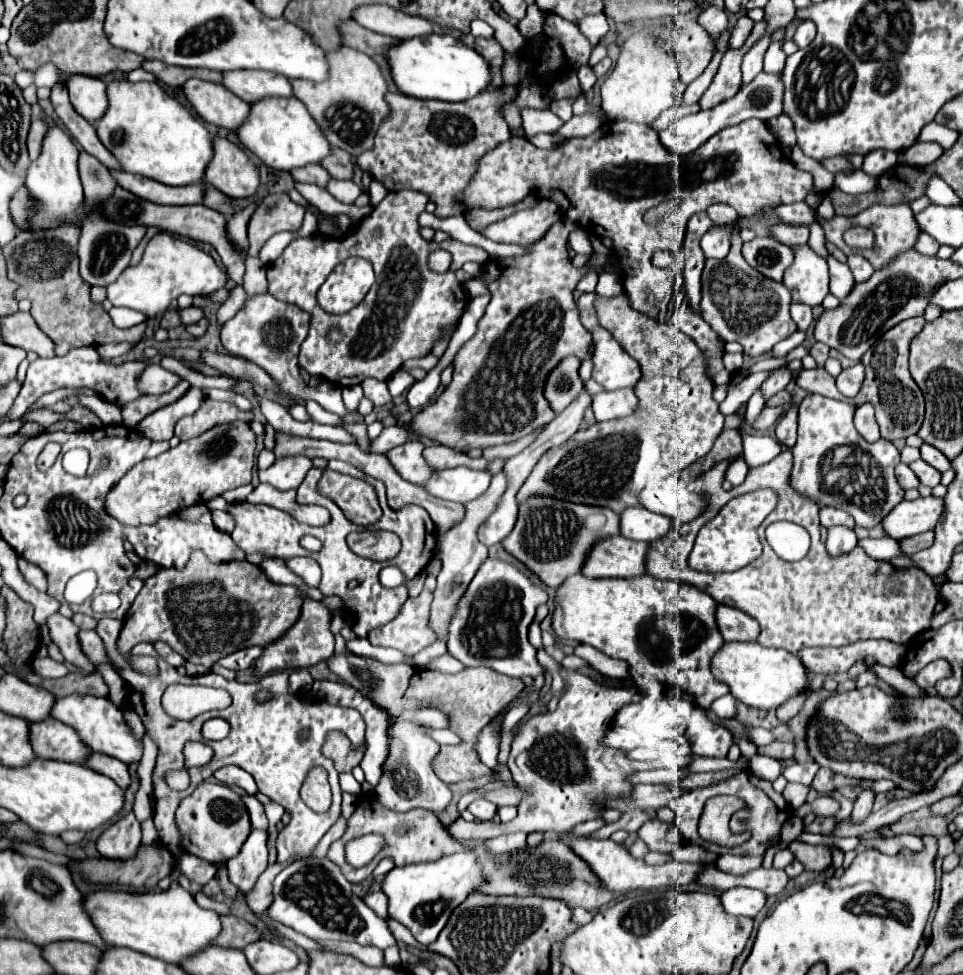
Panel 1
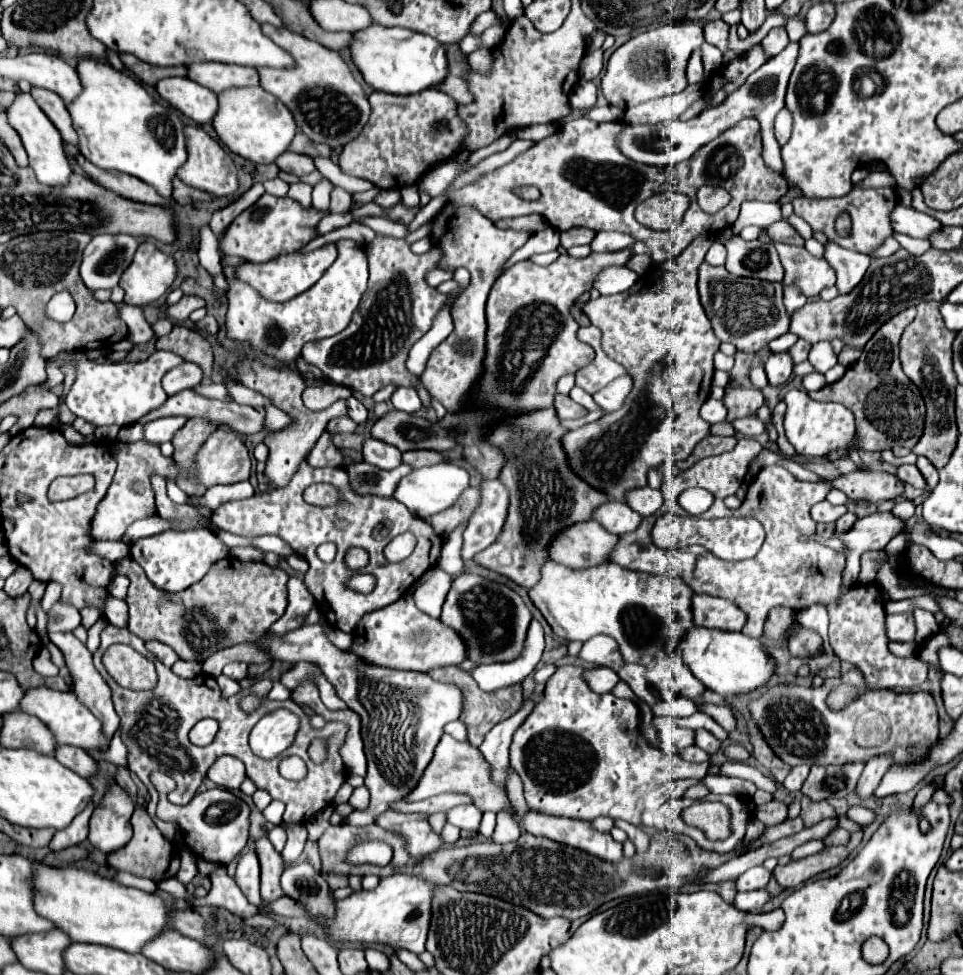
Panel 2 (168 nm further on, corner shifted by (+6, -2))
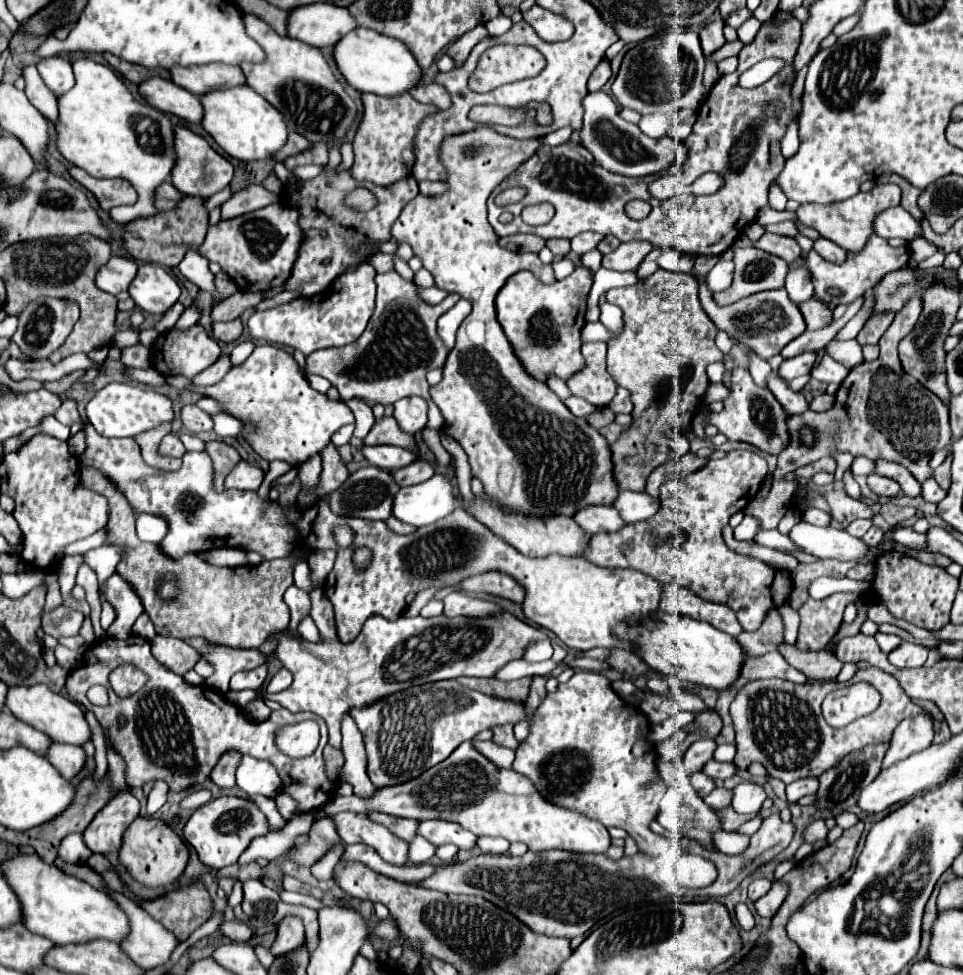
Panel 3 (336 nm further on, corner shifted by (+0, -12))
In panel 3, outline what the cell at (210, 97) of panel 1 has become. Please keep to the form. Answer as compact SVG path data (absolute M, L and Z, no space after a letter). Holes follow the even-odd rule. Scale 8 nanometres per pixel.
M153 77L151 81L143 81L139 87L141 97L163 113L177 115L189 123L203 121L203 105L201 99L187 89L175 85L173 81L163 81L161 77Z

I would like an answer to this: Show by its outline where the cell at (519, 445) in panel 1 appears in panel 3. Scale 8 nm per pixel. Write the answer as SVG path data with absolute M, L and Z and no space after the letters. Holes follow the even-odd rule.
M417 459L417 461L409 463L407 467L395 471L393 477L395 477L395 481L399 481L401 487L405 487L405 485L423 483L423 481L427 481L433 473L435 473L435 467L433 467L429 461L425 461L425 459Z

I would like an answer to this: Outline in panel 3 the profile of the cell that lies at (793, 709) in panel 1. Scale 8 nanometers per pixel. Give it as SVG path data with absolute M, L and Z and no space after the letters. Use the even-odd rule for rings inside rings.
M799 521L789 537L805 551L819 559L839 559L839 561L861 561L869 555L869 545L861 537L849 535L845 529L835 527L815 527Z

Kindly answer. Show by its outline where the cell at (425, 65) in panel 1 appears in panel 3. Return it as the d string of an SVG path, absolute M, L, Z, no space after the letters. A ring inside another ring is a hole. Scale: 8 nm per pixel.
M357 27L349 33L349 37L343 37L343 41L335 45L335 61L351 87L361 93L373 93L381 97L397 97L411 91L423 75L421 65L415 61L415 55L403 41L365 27Z

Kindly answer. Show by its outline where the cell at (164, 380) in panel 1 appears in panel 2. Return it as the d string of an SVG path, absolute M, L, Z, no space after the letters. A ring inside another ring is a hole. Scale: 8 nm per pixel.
M181 363L181 367L173 367L171 371L165 373L163 377L163 389L167 395L175 395L183 389L191 389L195 385L199 385L203 379L203 371L201 367L197 367L197 363Z

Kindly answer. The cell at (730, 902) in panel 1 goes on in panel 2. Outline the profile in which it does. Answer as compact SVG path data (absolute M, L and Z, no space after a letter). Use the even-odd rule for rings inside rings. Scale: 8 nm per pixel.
M757 889L757 891L747 891L747 893L737 893L735 897L735 907L739 911L757 911L769 901L767 889Z

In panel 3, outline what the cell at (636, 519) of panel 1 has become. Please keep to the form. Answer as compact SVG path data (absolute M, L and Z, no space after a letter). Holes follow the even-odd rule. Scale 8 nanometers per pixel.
M595 505L591 509L583 509L583 513L575 515L575 521L587 529L587 533L615 533L619 531L625 521L621 519L619 511L615 507L605 507L605 505Z

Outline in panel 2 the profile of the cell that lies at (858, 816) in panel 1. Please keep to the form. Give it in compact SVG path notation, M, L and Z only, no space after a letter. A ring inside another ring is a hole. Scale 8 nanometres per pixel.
M875 755L873 759L867 761L863 773L861 773L861 779L857 783L857 795L861 799L867 799L873 795L875 787L881 783L881 777L883 773L893 765L893 755Z

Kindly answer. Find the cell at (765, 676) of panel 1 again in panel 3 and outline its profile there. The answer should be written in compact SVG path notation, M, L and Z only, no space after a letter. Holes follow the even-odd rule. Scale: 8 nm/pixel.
M663 611L655 613L655 617L643 625L643 633L639 633L639 655L659 673L677 675L681 681L715 691L729 689L741 677L741 669L747 659L745 649L735 637L713 629L705 621L695 621L677 613L669 615Z

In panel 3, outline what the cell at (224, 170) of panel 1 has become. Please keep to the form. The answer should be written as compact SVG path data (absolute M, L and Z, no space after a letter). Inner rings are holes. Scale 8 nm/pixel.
M175 127L175 151L179 153L179 165L171 173L171 183L181 193L207 199L231 183L233 165L225 157L221 157L203 137L195 135L191 129Z

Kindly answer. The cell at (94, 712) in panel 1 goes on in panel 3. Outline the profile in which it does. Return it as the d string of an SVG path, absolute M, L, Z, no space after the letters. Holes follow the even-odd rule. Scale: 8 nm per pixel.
M31 685L31 687L9 687L7 693L7 709L21 721L33 725L35 729L47 733L53 741L57 743L69 743L69 745L85 745L87 741L91 741L91 729L85 721L85 715L81 711L81 707L59 695L49 691L49 687L45 685Z

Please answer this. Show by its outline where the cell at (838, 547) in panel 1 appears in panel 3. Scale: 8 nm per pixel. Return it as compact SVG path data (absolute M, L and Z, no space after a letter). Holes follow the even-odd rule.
M855 519L853 523L847 525L847 531L849 531L851 535L855 535L855 537L861 537L861 535L865 535L865 531L867 531L871 525L873 525L871 519Z

